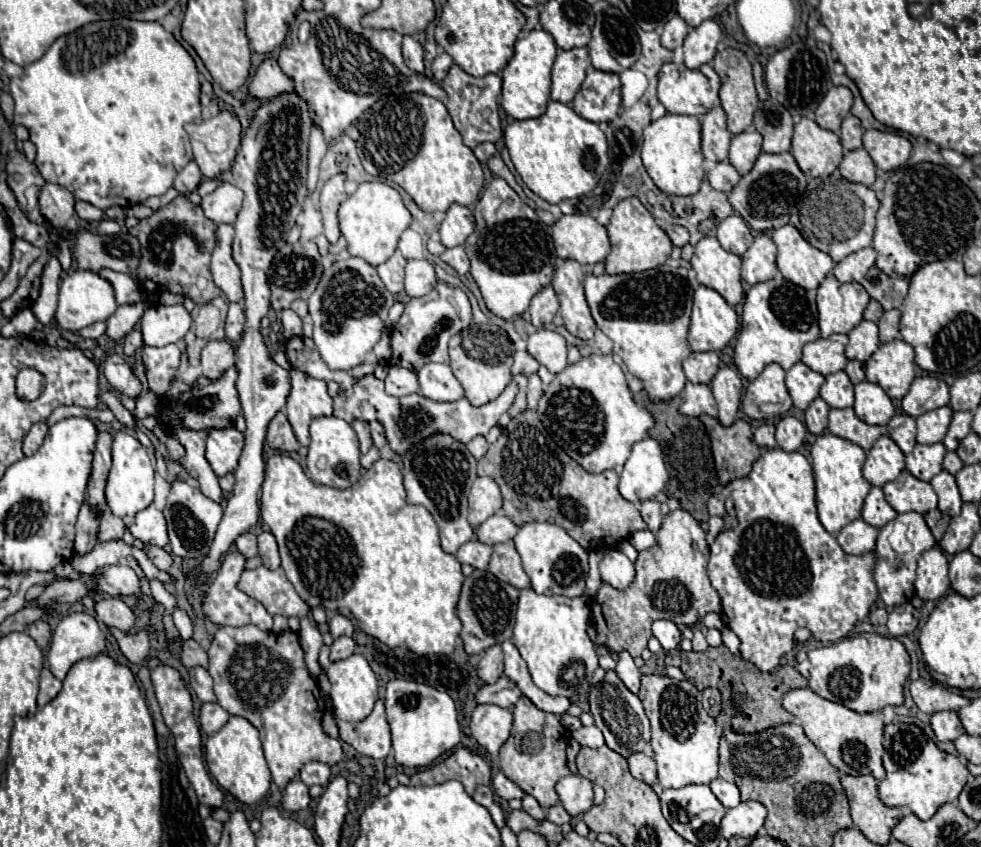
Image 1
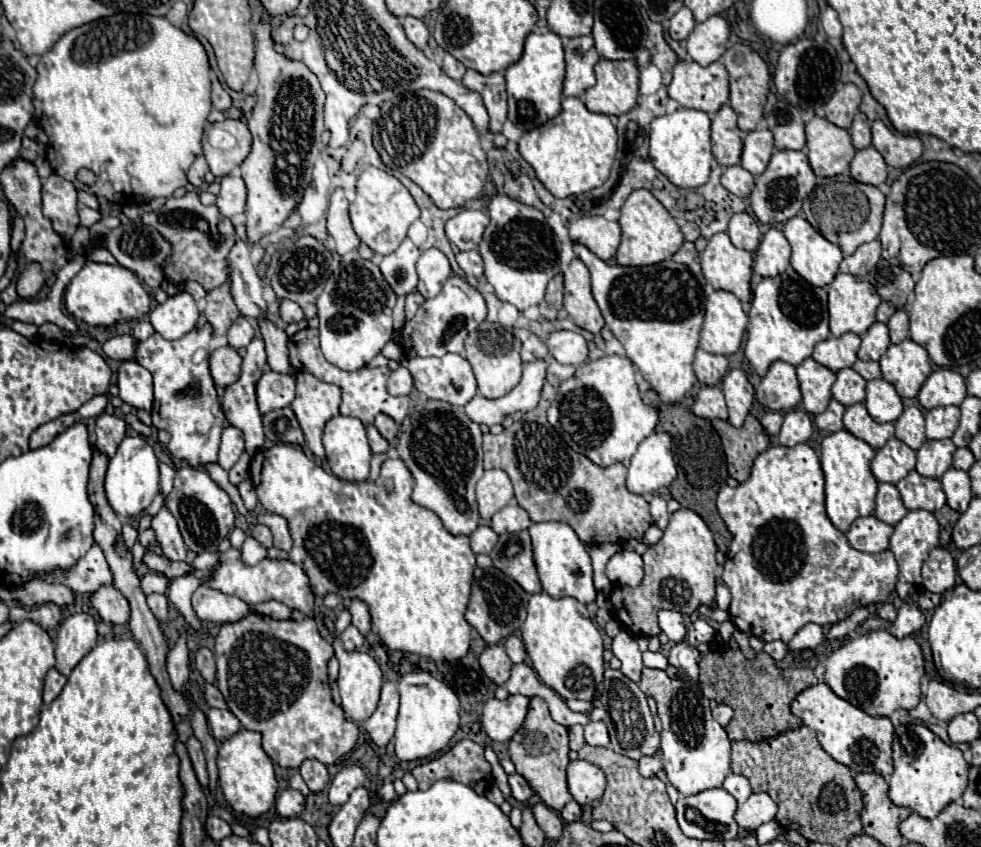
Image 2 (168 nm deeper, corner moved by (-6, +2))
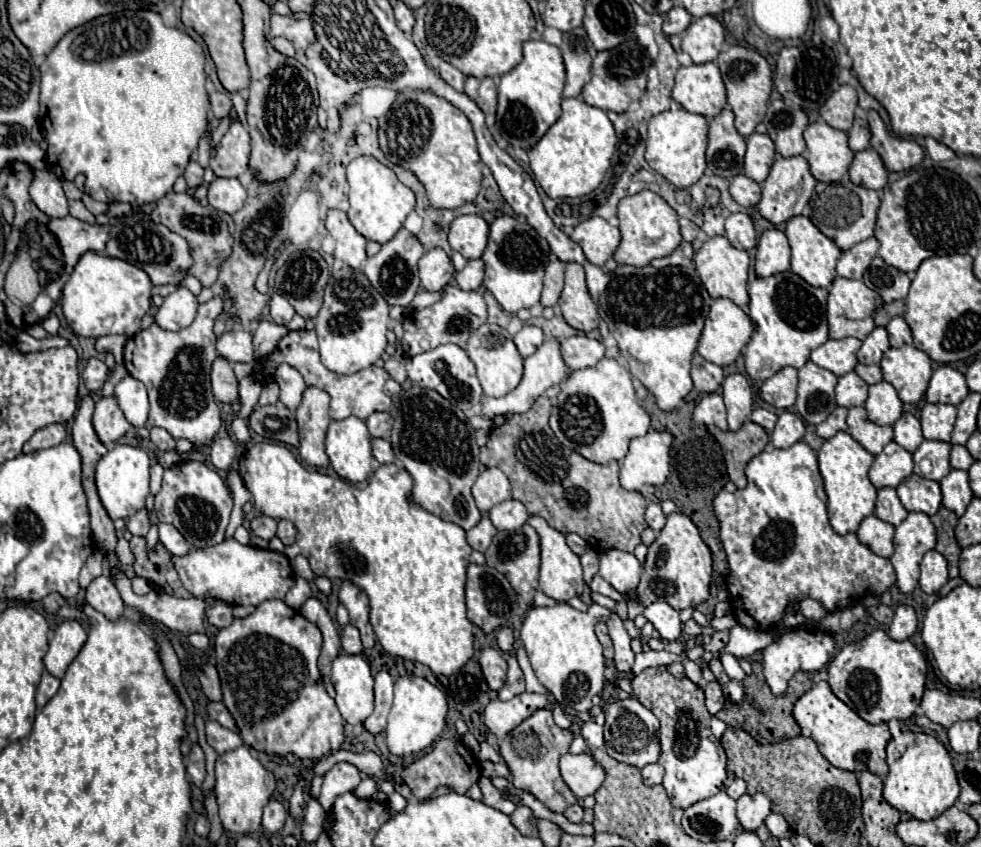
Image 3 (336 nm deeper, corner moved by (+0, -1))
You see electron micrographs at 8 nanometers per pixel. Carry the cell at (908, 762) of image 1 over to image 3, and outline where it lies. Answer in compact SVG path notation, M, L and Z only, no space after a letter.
M892 729L892 733L894 737L886 747L890 773L884 779L884 799L898 811L910 813L914 819L930 821L952 807L958 799L960 785L956 779L952 757L946 747L932 735L900 729Z

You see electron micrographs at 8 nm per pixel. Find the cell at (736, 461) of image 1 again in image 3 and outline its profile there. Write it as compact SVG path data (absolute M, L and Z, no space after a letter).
M746 421L740 427L740 431L720 431L714 425L710 425L708 431L716 437L716 441L722 447L724 461L726 461L732 483L738 489L744 489L746 485L744 469L752 457L764 451L764 447L768 445L768 433L752 421Z

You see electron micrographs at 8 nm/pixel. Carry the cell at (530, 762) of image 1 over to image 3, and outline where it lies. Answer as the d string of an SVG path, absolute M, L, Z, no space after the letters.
M536 709L528 719L524 719L512 733L508 733L500 745L500 755L504 757L512 777L514 787L532 793L538 801L542 801L550 811L562 813L568 805L574 805L578 799L572 795L568 785L562 781L558 761L564 755L574 739L574 733L560 729L550 709Z

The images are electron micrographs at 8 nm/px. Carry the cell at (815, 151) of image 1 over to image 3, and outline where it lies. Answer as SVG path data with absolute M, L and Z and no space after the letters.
M824 121L810 123L804 131L806 161L818 181L834 183L848 171L854 153L848 147L846 133L832 129Z

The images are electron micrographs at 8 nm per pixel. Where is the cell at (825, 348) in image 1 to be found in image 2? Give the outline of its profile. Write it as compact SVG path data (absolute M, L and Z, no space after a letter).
M846 332L840 338L828 338L828 340L820 342L820 344L816 344L812 358L818 364L822 364L822 366L826 366L826 368L830 368L834 372L838 372L842 368L852 366L858 360L856 352L858 352L860 342L862 340L860 340L858 334Z

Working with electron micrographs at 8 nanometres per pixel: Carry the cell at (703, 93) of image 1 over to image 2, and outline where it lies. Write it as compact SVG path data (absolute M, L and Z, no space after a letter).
M680 60L674 68L668 94L684 108L714 114L728 102L728 72L722 62L700 66Z

